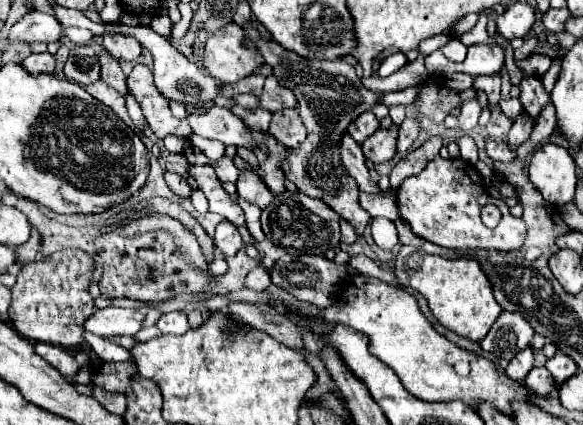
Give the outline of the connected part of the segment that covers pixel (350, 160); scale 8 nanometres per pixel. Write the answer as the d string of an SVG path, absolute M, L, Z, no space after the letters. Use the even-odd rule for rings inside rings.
M344 133L340 137L340 159L342 159L342 165L348 169L348 173L356 179L360 191L364 193L380 193L378 185L368 177L368 169L364 165L364 155L362 155L362 149L360 145L348 135Z

